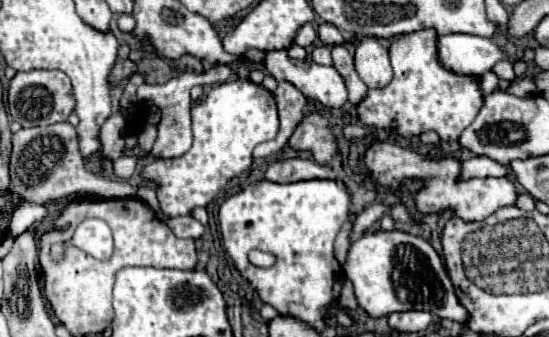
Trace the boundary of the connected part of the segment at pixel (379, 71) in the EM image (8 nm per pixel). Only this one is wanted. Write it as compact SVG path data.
M365 37L357 43L355 67L367 87L385 87L393 77L387 47L375 37Z

